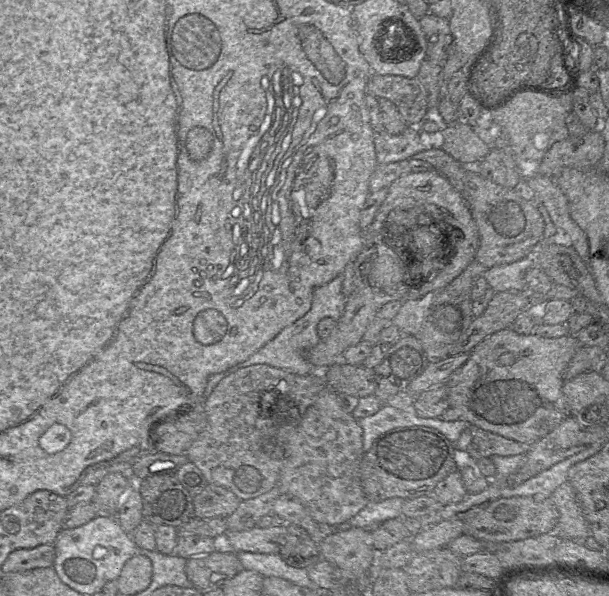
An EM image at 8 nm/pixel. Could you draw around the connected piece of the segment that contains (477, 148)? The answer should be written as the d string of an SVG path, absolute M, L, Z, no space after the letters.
M464 121L443 125L441 134L441 148L460 164L481 161L490 152L490 147Z

